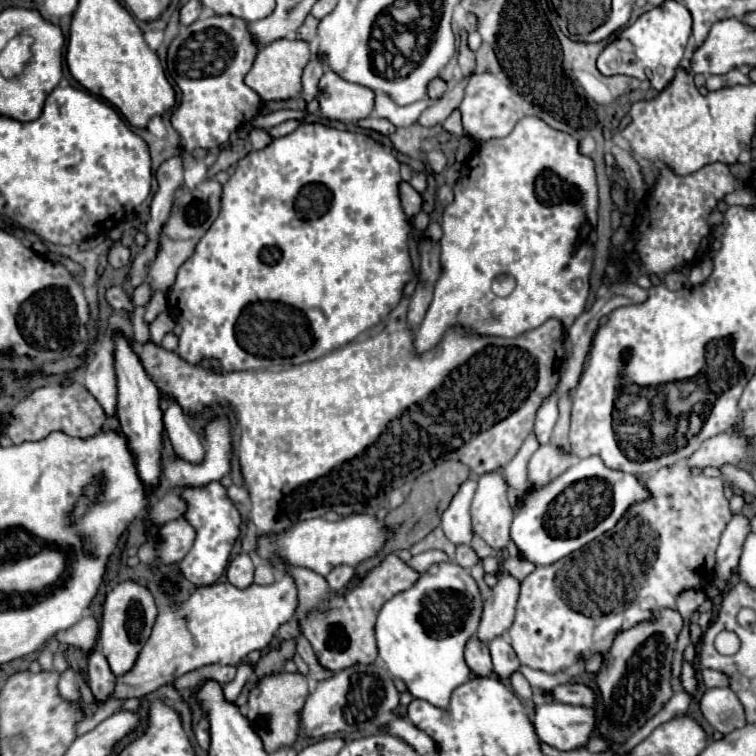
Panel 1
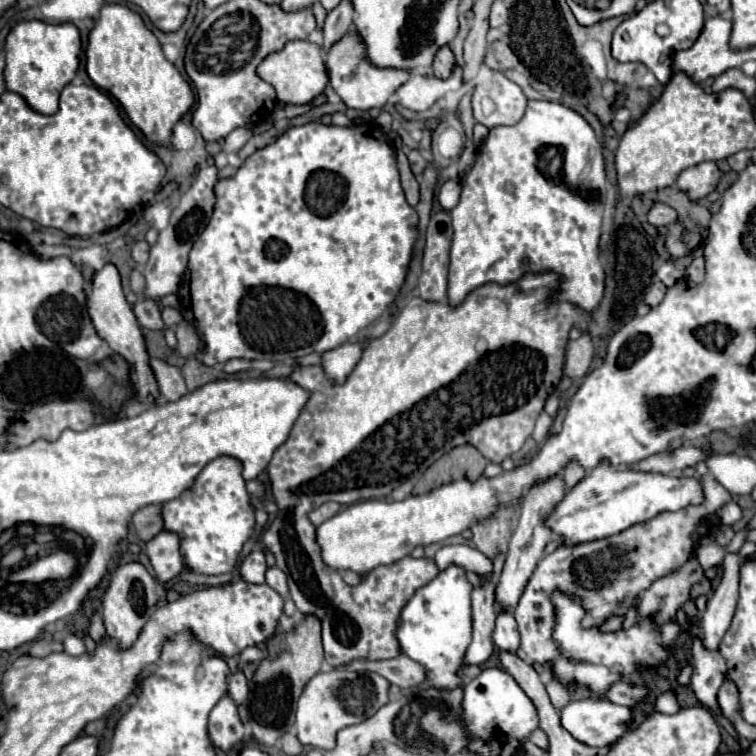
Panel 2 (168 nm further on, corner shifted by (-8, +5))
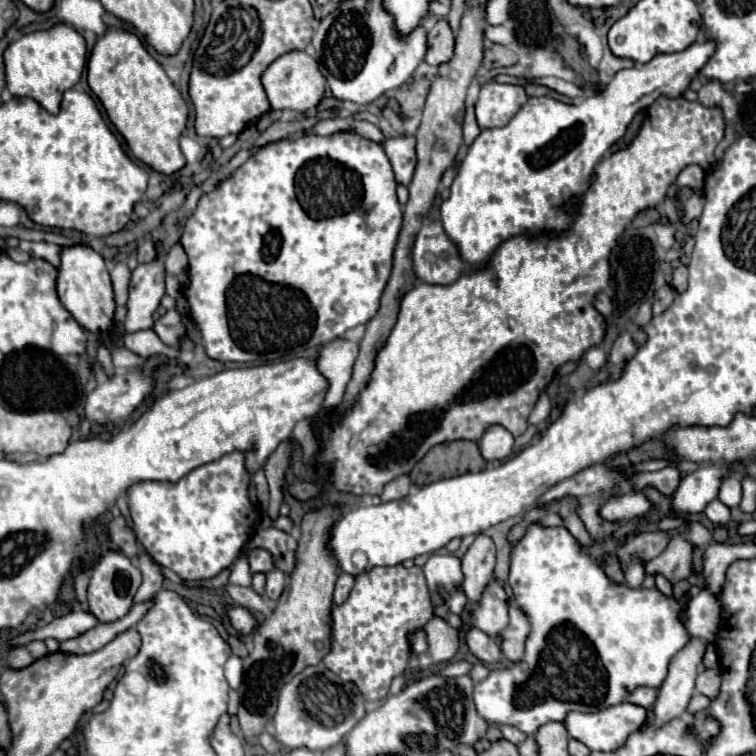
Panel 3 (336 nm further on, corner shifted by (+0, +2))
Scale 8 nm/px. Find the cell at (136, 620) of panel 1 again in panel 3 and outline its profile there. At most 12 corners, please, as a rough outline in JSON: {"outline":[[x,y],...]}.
{"outline":[[109,549],[91,567],[87,603],[101,623],[123,617],[141,571]]}

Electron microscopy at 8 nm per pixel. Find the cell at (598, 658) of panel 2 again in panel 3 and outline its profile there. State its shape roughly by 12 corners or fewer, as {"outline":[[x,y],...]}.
{"outline":[[529,525],[521,661],[473,699],[535,733],[659,687],[691,641],[657,587]]}

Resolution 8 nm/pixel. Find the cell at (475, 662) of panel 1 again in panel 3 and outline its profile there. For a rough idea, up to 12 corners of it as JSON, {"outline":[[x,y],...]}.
{"outline":[[477,535],[461,559],[465,595],[481,597],[495,567],[495,543]]}

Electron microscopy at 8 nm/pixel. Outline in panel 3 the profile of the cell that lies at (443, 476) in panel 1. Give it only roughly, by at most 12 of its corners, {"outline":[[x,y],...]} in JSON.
{"outline":[[475,441],[435,445],[413,479],[427,485],[443,477],[485,469]]}

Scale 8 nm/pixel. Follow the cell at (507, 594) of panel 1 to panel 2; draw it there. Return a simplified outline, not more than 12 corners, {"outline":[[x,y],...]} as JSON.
{"outline":[[563,474],[535,482],[495,584],[513,612],[551,534],[543,520],[565,496]]}

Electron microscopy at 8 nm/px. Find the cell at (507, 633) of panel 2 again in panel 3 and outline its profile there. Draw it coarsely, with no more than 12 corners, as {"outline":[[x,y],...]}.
{"outline":[[491,579],[471,605],[471,623],[497,637],[507,617],[507,595]]}

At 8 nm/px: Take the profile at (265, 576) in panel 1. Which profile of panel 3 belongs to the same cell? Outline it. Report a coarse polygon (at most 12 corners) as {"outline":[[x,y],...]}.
{"outline":[[281,569],[267,573],[265,595],[281,597],[287,577]]}

